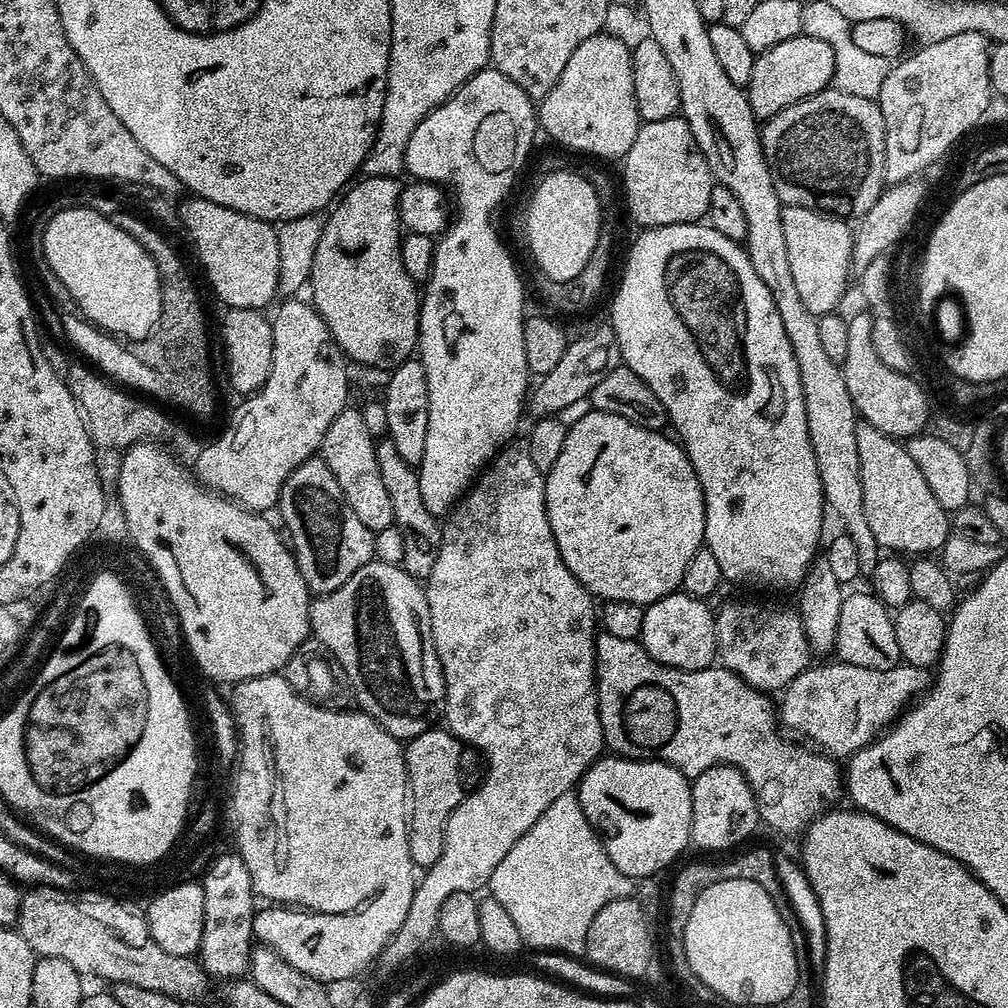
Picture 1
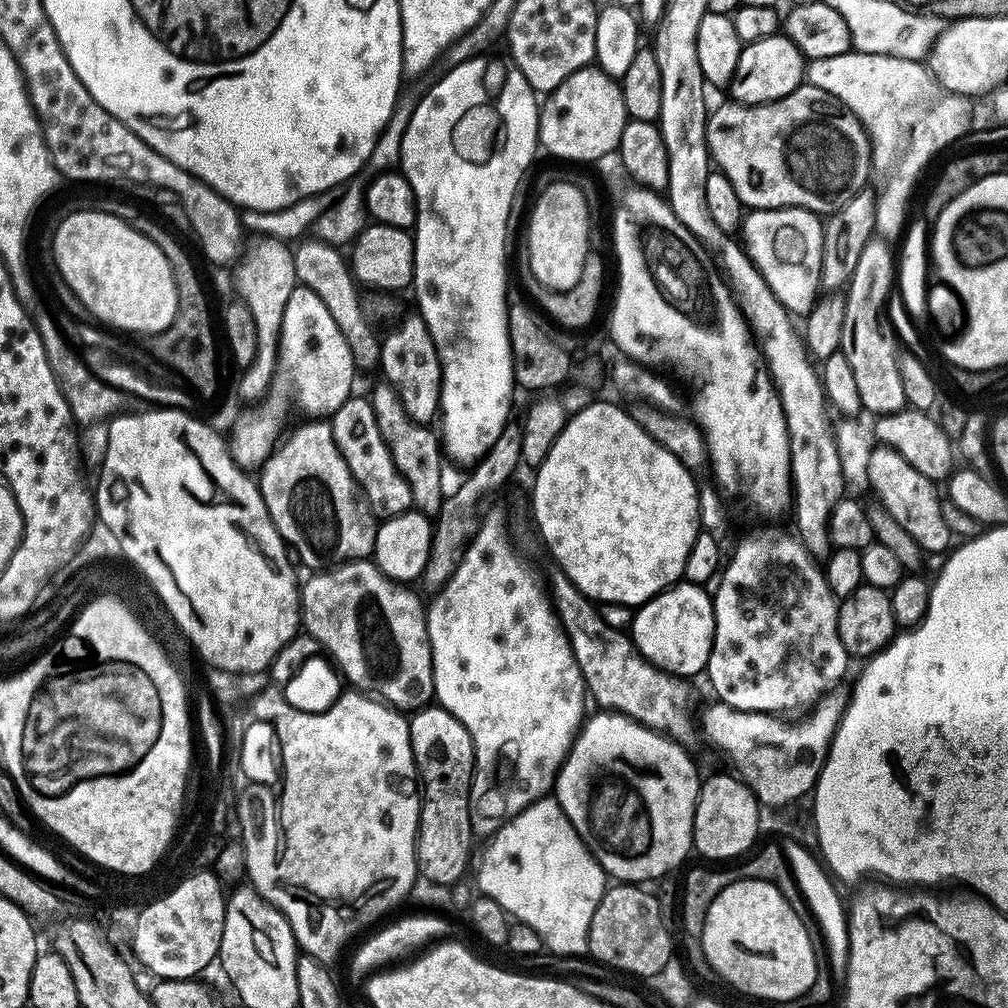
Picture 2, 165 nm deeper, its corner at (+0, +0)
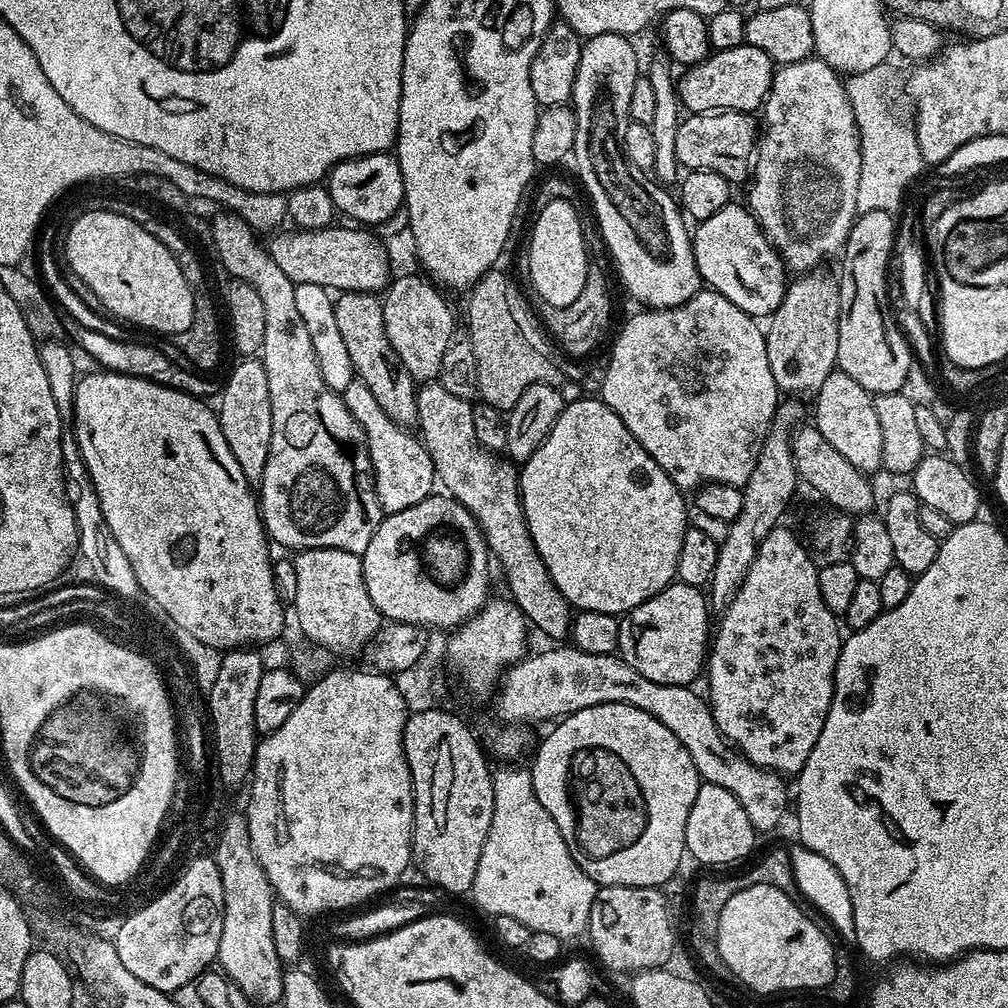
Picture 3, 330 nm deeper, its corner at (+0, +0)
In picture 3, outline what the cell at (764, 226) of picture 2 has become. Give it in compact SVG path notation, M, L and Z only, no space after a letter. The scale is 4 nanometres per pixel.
M729 202L711 218L699 221L691 233L694 262L701 281L754 318L772 315L784 297L786 265L743 203Z

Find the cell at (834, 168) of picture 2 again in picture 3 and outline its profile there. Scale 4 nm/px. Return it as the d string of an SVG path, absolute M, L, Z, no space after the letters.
M734 110L685 115L678 126L678 138L674 138L674 154L681 169L705 168L722 174L730 182L747 181L750 161L758 147L758 124L752 119L749 113Z

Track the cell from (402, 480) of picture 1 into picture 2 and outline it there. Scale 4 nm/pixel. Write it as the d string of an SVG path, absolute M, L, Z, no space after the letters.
M379 383L373 386L370 393L378 434L382 434L390 450L390 458L394 458L394 466L398 466L398 474L402 474L402 478L406 478L406 486L410 486L412 508L429 518L435 517L444 505L446 495L445 489L443 490L445 461L442 459L441 437L435 431L432 433L433 429L429 425L418 424L410 418L410 414L406 414L391 384Z

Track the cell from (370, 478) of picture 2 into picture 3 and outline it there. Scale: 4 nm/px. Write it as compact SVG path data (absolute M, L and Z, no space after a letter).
M353 378L342 395L346 402L346 410L350 410L354 418L358 418L358 426L362 426L366 434L372 463L372 479L376 482L381 513L410 510L410 506L418 506L418 502L433 495L432 484L437 483L436 467L434 462L430 462L430 454L424 448L424 441L390 419L386 410L378 406L374 394L370 394L366 382Z

